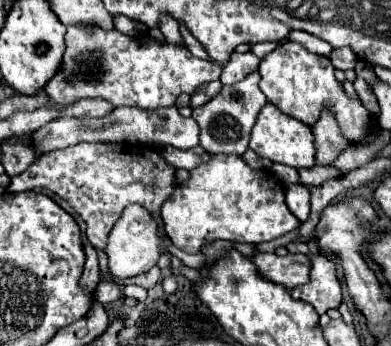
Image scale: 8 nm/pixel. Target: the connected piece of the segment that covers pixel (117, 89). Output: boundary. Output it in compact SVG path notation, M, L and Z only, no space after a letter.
M72 24L66 32L66 52L64 60L60 64L60 72L56 72L44 90L52 98L52 102L66 106L68 102L74 102L76 98L102 98L108 100L112 106L130 106L130 108L142 108L142 110L158 110L158 108L170 108L176 106L176 100L180 94L188 92L194 94L196 88L204 82L212 82L220 78L222 68L214 62L200 60L192 56L186 44L172 44L168 40L154 40L150 38L146 44L138 44L136 38L126 36L118 32L116 28L104 30L96 24Z

